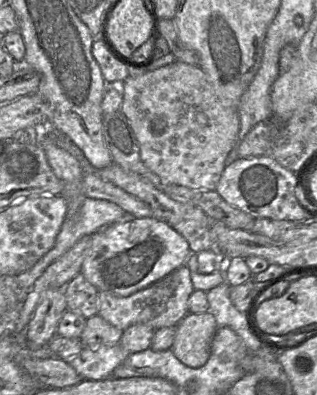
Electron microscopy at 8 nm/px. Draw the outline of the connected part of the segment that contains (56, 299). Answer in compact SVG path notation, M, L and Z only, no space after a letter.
M64 289L48 291L36 307L25 336L29 344L42 347L57 335L57 325L67 310Z

